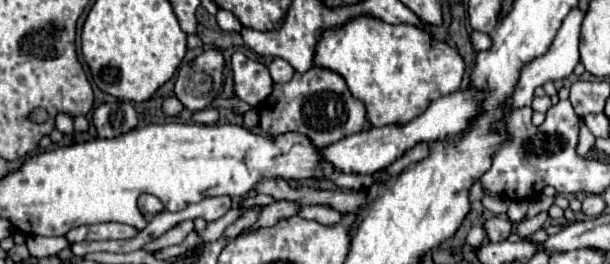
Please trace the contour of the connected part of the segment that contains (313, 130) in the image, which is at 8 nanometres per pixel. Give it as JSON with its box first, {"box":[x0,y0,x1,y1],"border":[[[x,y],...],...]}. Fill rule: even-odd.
{"box":[257,67,365,147],"border":[[[311,67],[305,73],[295,73],[289,83],[275,85],[273,93],[263,103],[257,105],[257,111],[261,117],[261,121],[259,121],[261,129],[267,131],[271,137],[277,137],[287,131],[299,131],[299,133],[307,135],[317,147],[327,147],[343,137],[359,133],[365,125],[365,105],[351,95],[345,79],[339,73],[335,73],[331,69],[323,69],[323,67]]]}

